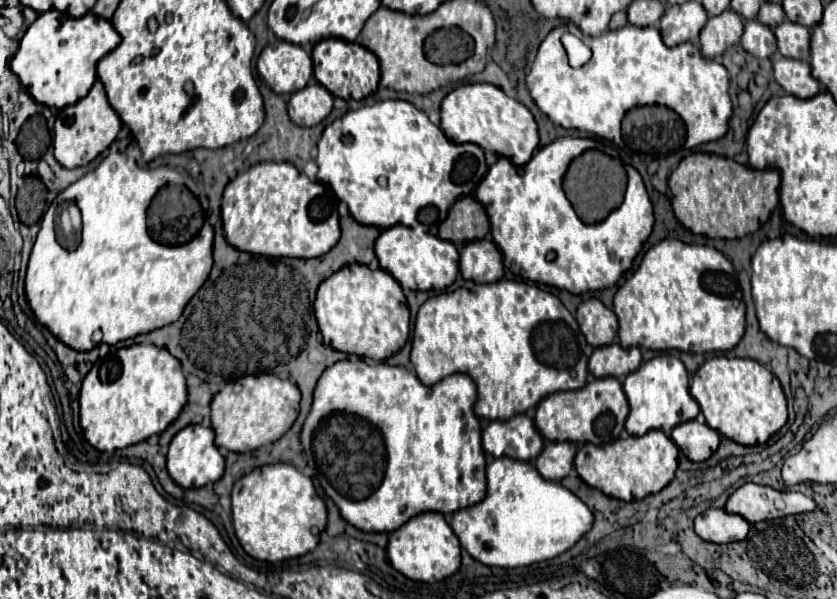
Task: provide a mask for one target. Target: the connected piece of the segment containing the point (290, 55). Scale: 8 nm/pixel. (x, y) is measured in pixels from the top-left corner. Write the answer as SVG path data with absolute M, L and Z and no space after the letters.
M275 40L261 52L257 70L273 92L293 94L307 86L313 74L313 64L311 56L301 46Z

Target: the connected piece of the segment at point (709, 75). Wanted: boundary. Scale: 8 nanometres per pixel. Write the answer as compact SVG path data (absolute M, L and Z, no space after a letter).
M627 24L619 30L607 30L597 38L584 37L593 50L591 62L581 68L571 68L559 40L563 31L561 26L547 34L527 74L531 98L553 124L565 129L585 130L623 147L623 114L633 106L661 104L683 118L687 130L685 149L725 136L727 120L731 118L731 98L727 70L721 62L703 60L701 52L689 42L673 48L665 46L657 26L637 28Z

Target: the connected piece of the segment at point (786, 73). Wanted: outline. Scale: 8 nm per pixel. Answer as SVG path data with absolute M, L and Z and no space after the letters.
M779 58L773 62L775 80L785 92L797 98L811 98L819 92L819 82L811 76L811 66L793 58Z

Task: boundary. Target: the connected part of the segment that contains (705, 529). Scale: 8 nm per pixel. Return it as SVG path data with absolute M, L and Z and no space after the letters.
M709 508L695 518L695 534L705 542L727 544L743 540L749 532L749 522L737 514Z

